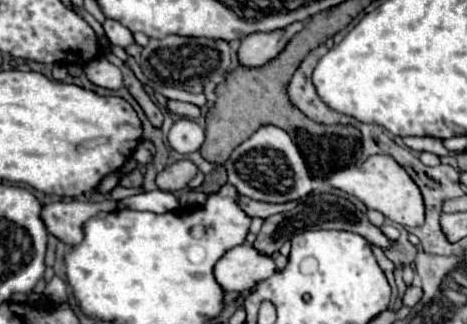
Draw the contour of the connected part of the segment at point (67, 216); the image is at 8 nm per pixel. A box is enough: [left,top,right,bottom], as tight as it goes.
[41,201,115,243]

